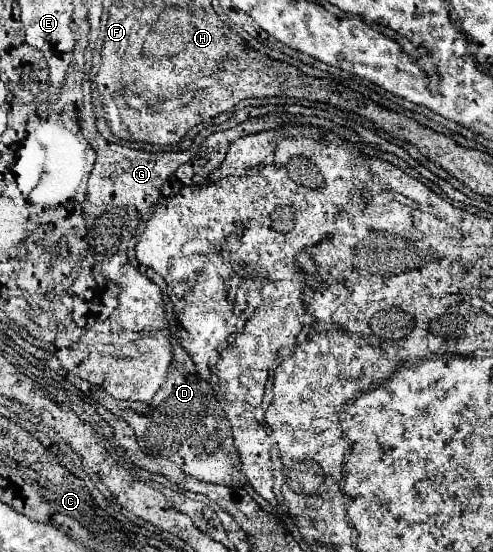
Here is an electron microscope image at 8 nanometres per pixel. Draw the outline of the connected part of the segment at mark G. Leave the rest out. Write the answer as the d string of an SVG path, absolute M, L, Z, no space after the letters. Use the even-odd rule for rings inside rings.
M205 130L199 132L197 138L193 140L193 144L181 152L143 152L143 150L125 148L125 146L113 144L113 142L109 142L109 146L99 146L97 148L99 158L95 162L95 170L89 176L85 220L81 220L83 226L77 226L73 230L71 238L67 238L67 242L79 242L79 256L89 256L87 258L87 290L81 290L81 288L77 290L77 268L75 268L75 278L71 278L71 286L67 286L67 290L63 290L63 294L59 294L59 310L55 310L55 330L47 330L47 334L43 334L43 340L51 342L53 346L55 346L55 342L71 342L71 348L61 348L55 352L57 358L61 360L61 364L65 368L69 368L71 372L75 372L77 376L89 380L91 384L101 386L105 392L109 392L113 398L119 398L119 400L149 402L155 396L155 392L161 388L161 384L167 376L167 370L173 362L169 322L165 320L165 302L163 302L161 290L157 284L153 284L149 278L145 278L137 268L133 268L129 264L127 244L135 236L135 230L139 226L141 208L149 208L155 204L155 200L159 200L163 182L167 182L167 178L183 162L191 160L191 156L197 152L197 146L203 136L205 136ZM69 352L77 352L77 354L69 358L67 356Z

